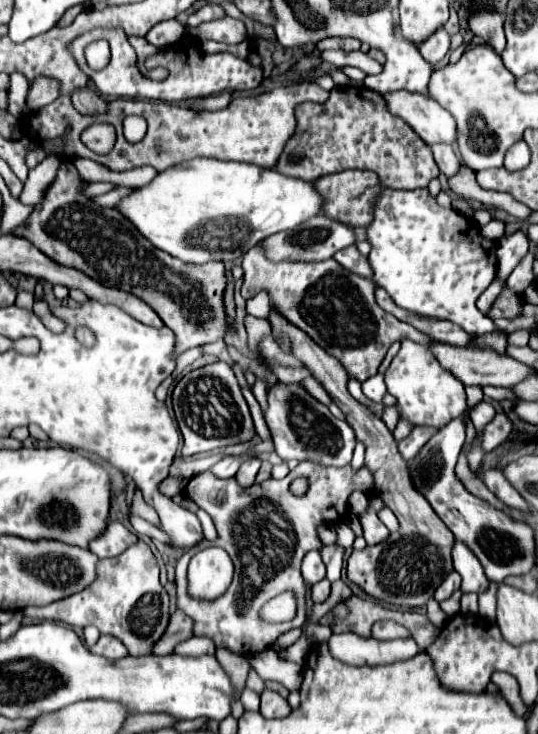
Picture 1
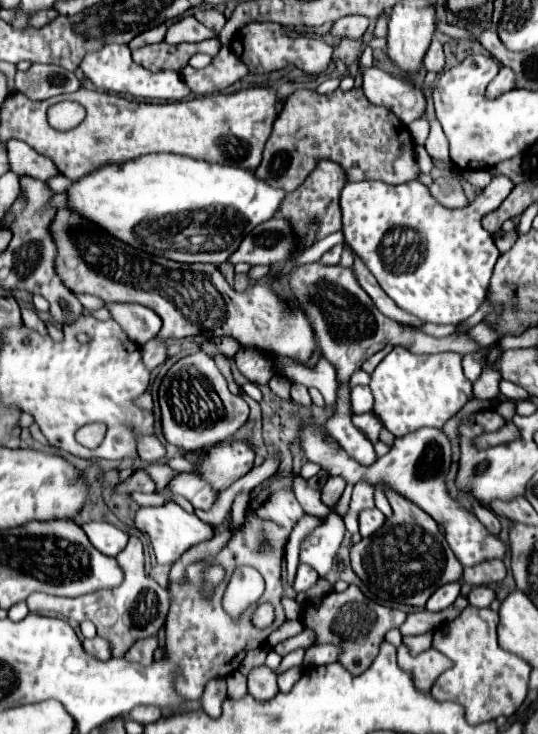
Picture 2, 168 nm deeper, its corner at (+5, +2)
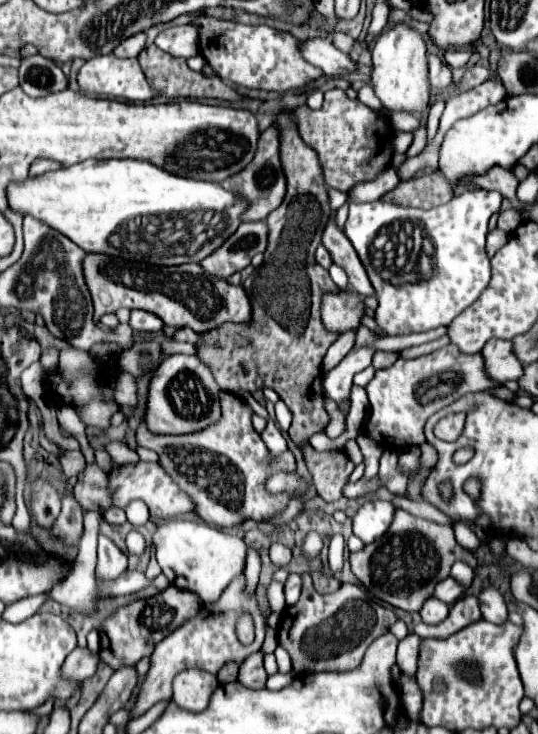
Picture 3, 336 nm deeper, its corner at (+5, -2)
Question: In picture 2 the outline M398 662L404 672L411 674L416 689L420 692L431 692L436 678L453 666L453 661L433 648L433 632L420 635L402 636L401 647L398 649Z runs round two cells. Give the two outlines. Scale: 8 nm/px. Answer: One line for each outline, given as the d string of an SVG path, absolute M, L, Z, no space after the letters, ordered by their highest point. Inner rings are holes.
M433 632L402 636L401 647L407 648L411 656L420 655L420 653L428 651L428 648L433 648Z
M399 647L398 662L404 672L411 674L413 683L420 692L431 692L436 678L449 669L449 666L453 666L452 660L434 648L428 648L428 651L420 655L411 656L407 648Z

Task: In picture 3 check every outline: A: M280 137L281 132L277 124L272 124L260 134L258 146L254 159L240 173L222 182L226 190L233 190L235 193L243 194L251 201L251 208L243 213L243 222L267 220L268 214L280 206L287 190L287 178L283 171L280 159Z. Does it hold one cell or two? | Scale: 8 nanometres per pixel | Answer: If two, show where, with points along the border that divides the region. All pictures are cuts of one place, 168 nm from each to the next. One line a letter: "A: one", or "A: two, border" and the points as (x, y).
A: one

